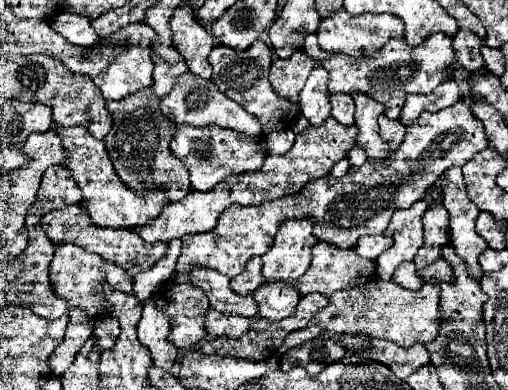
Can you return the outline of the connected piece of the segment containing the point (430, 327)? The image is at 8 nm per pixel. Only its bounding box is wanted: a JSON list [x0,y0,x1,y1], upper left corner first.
[278,279,440,357]

